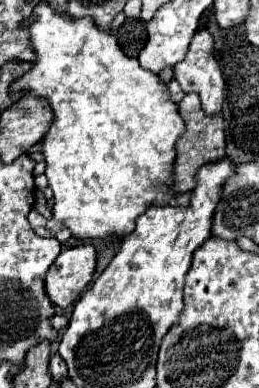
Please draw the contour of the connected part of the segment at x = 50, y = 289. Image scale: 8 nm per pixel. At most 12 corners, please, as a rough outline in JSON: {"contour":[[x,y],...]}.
{"contour":[[95,247],[63,249],[45,275],[57,307],[79,301],[95,273]]}

